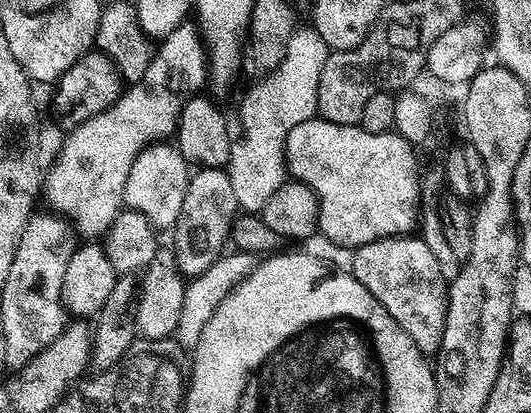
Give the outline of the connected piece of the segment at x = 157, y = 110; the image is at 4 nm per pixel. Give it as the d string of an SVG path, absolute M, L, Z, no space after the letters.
M189 22L181 24L171 34L165 36L165 39L158 45L158 48L154 51L153 60L151 65L147 68L147 71L141 80L132 83L129 87L122 93L120 99L116 101L111 107L106 111L100 112L99 115L92 116L91 118L84 120L81 124L74 125L69 131L69 136L64 140L61 146L61 153L57 156L57 161L53 164L53 169L50 167L48 169L45 183L43 185L43 196L44 199L49 199L49 204L56 215L68 220L72 227L76 230L76 233L85 240L95 240L102 237L106 232L108 232L110 226L114 222L114 218L123 210L124 207L124 192L125 184L127 184L127 178L129 178L129 172L133 167L136 158L139 154L144 151L144 149L150 147L156 143L162 143L166 141L171 135L171 137L176 133L178 129L179 119L184 110L184 107L194 97L200 90L198 90L203 82L206 83L207 80L207 50L204 46L204 41L198 32L198 29Z

